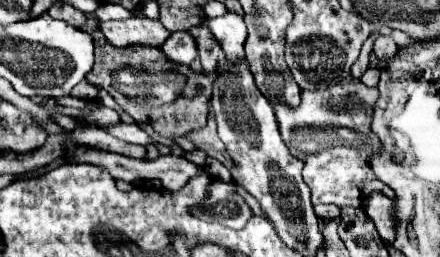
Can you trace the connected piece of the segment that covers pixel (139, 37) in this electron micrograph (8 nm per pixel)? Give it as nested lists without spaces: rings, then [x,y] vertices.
[[[128,18],[128,20],[108,20],[100,22],[100,32],[112,46],[132,46],[132,44],[146,44],[154,48],[162,48],[164,40],[170,36],[158,20],[150,18]]]

